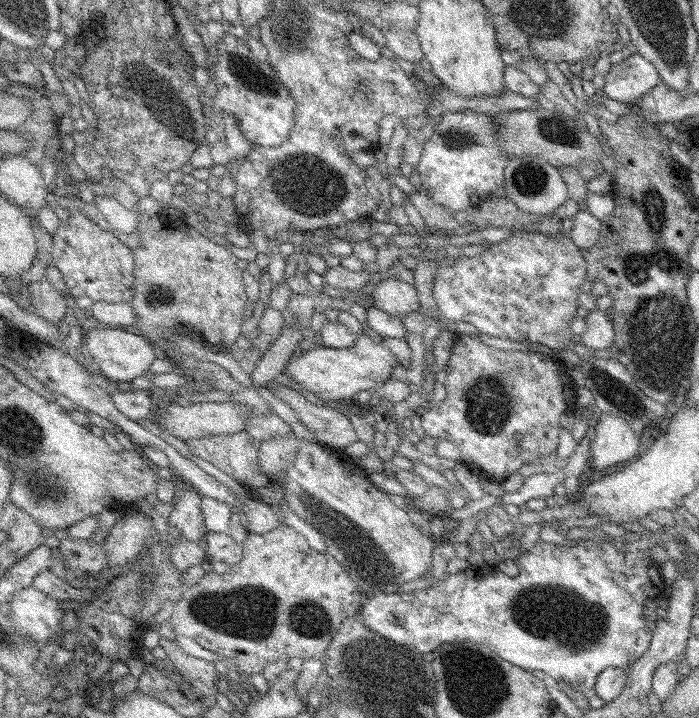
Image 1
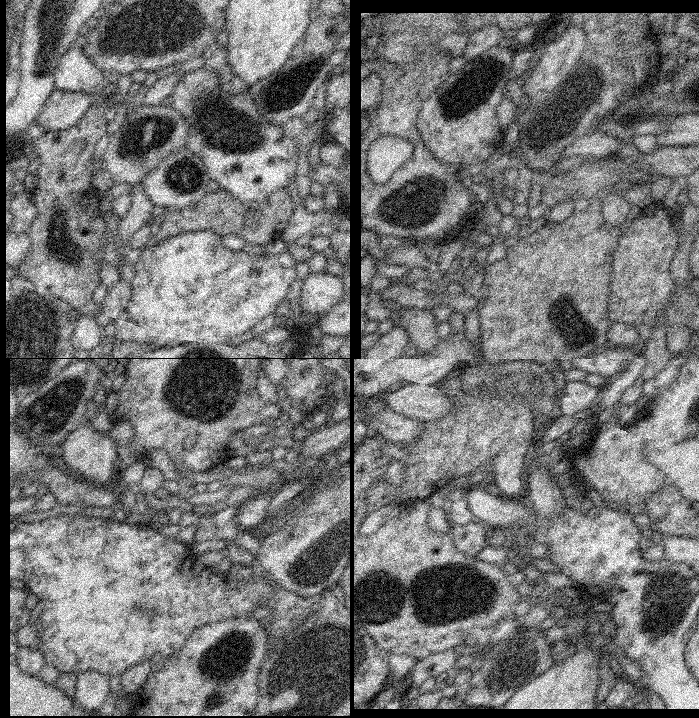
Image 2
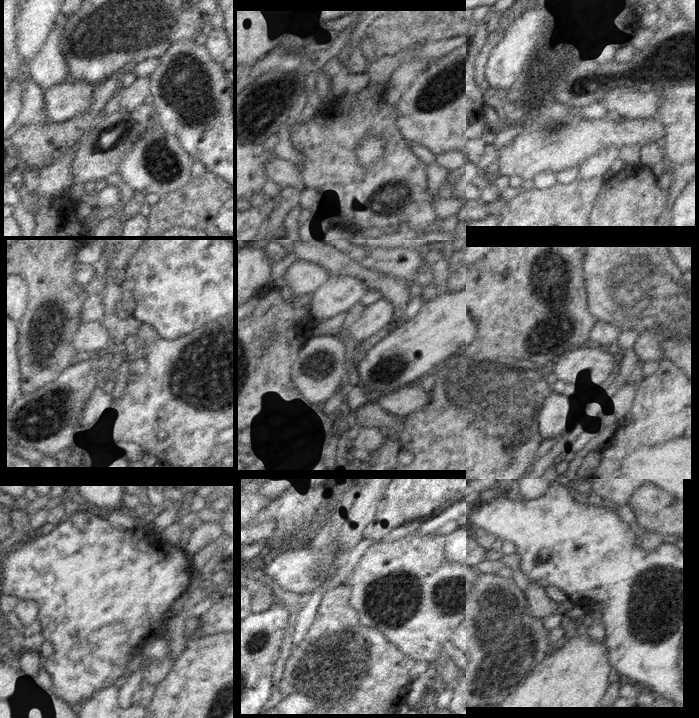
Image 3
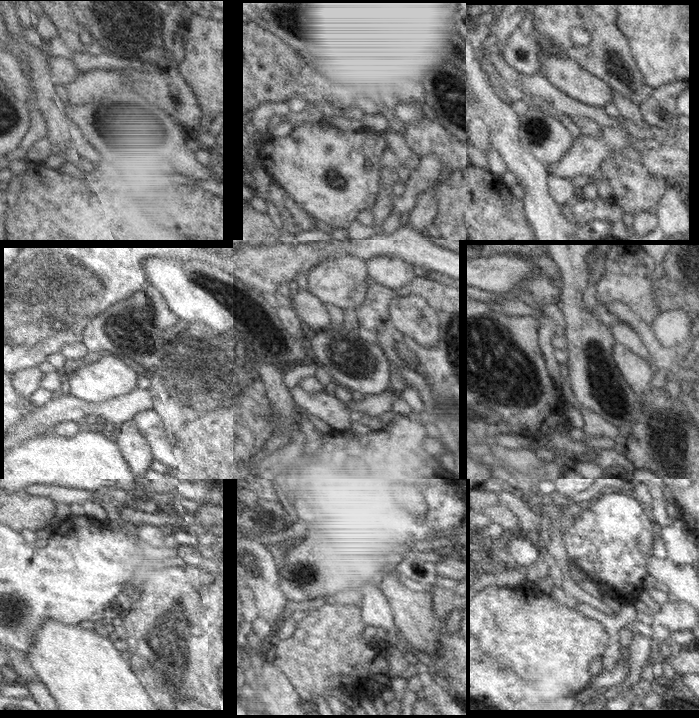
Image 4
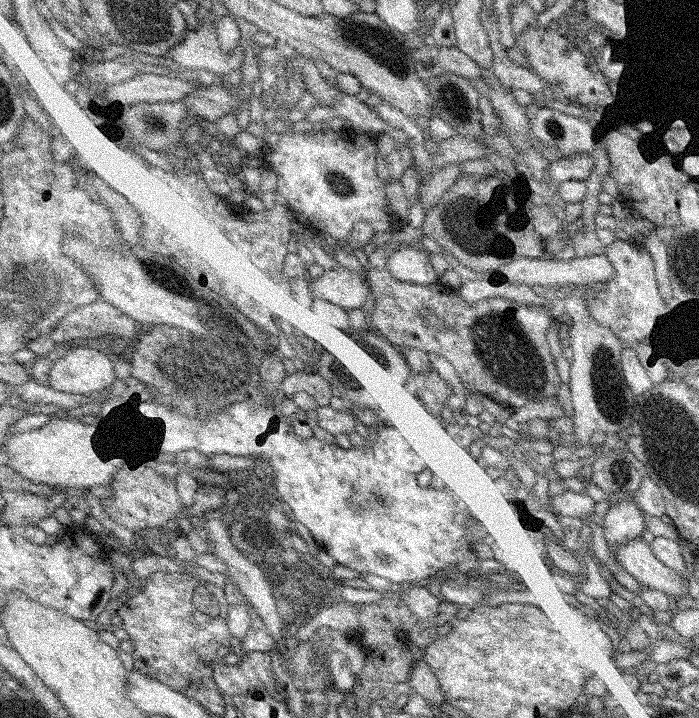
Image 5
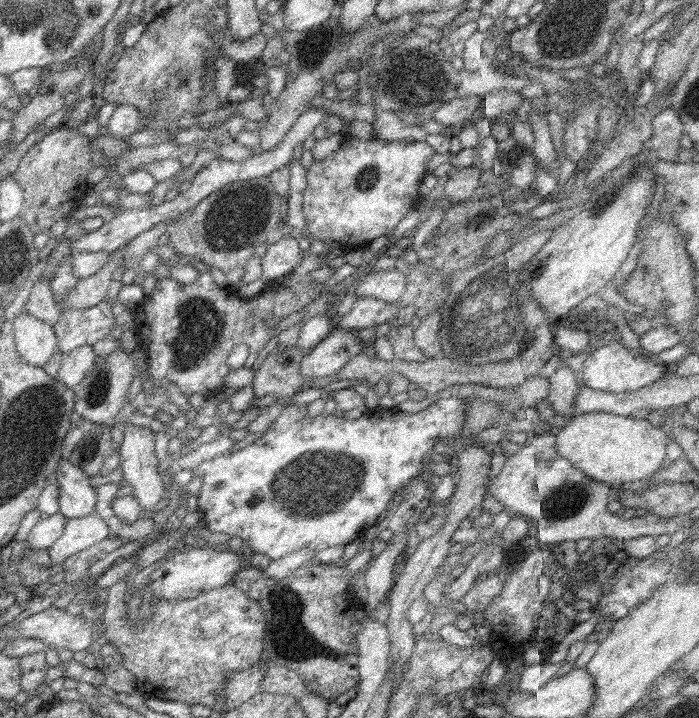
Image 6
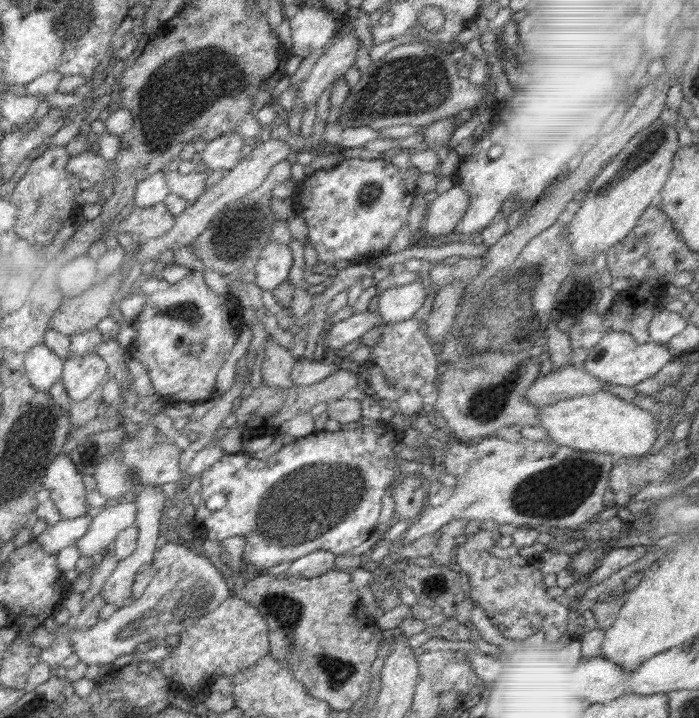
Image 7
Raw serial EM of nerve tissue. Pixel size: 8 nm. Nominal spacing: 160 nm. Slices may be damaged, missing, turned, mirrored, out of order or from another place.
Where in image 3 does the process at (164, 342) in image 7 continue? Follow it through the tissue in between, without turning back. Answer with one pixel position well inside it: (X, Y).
(224, 375)

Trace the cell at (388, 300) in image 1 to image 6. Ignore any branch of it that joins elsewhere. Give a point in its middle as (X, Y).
(281, 257)

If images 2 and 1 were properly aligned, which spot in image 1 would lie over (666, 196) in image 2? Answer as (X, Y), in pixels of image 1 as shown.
(55, 180)

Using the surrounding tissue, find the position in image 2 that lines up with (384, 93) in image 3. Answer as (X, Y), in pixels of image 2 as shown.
(404, 99)

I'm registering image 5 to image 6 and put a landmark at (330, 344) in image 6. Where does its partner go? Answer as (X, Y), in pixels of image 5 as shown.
(376, 349)

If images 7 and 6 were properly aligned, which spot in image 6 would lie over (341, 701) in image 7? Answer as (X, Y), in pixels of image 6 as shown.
(341, 689)

